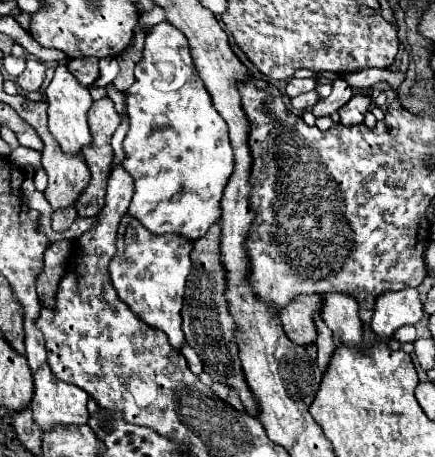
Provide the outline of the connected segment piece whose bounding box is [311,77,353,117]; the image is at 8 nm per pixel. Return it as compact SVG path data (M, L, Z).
M337 77L332 83L332 92L329 97L321 99L311 111L315 117L329 117L331 113L339 111L351 97L353 97L353 89L351 85L343 78Z

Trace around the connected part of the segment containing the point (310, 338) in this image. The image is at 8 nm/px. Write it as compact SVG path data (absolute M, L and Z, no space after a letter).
M307 295L299 301L287 303L279 311L279 319L287 337L297 345L309 345L317 339L317 329L313 325L313 315L321 313L323 295Z

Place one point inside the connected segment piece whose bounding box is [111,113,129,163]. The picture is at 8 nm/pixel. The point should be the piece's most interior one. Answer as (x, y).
(122, 129)

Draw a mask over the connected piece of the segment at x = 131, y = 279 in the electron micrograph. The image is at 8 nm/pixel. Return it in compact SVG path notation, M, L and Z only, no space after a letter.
M125 215L117 231L117 253L109 265L113 287L123 303L141 317L147 325L167 333L175 351L185 347L185 335L181 331L181 301L185 293L185 281L191 271L189 253L193 241L183 235L155 235L145 229L137 219Z

